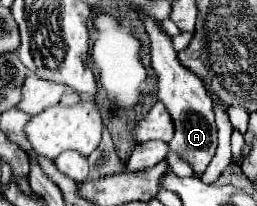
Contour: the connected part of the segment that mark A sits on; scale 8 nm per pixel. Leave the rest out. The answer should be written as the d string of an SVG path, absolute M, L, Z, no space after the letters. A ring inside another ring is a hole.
M145 16L145 30L151 38L151 66L157 72L159 82L159 100L167 106L169 114L175 122L175 136L169 142L171 152L175 152L179 158L185 158L189 162L191 170L197 176L203 176L209 162L215 156L217 150L217 126L211 110L211 98L207 96L207 90L203 82L187 68L183 68L177 60L177 52L171 44L171 38L161 32L153 16Z

